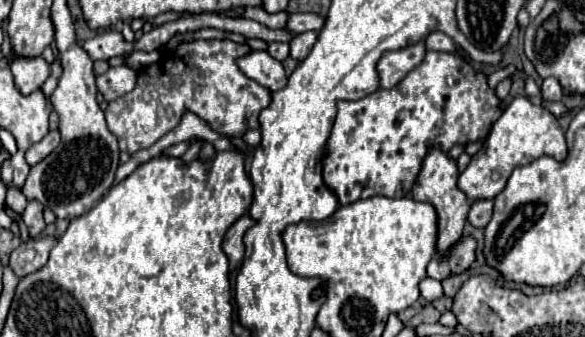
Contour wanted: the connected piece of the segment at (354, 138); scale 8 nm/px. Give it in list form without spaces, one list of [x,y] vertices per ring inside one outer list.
[[[429,50],[423,62],[415,70],[411,70],[395,88],[377,90],[353,102],[337,102],[337,116],[321,160],[323,182],[337,196],[341,206],[371,196],[407,196],[419,176],[423,158],[433,148],[449,152],[457,144],[467,146],[471,142],[483,142],[503,110],[505,108],[501,106],[501,98],[497,96],[495,88],[487,84],[487,76],[477,70],[467,58],[457,52]]]

